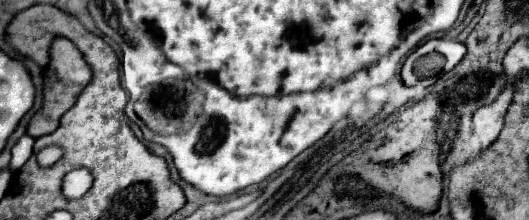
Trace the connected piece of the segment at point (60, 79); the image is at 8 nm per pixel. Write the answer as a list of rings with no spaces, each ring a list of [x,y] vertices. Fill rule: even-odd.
[[[54,36],[52,46],[50,46],[50,62],[44,70],[44,104],[42,108],[32,116],[26,134],[30,134],[32,138],[50,134],[58,128],[58,122],[62,118],[62,114],[74,106],[78,94],[84,90],[84,86],[90,82],[92,78],[92,70],[90,66],[84,62],[80,50],[64,36]]]

